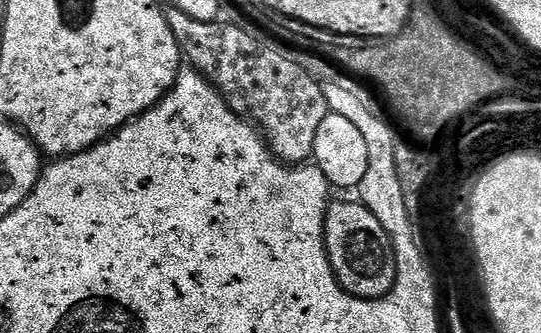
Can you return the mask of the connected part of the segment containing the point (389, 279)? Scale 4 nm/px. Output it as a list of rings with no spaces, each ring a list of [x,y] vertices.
[[[332,202],[327,215],[322,216],[323,236],[327,246],[327,259],[335,274],[335,280],[343,290],[359,299],[380,299],[393,289],[397,277],[397,265],[389,233],[381,229],[381,221],[369,213],[362,202],[345,204]]]

